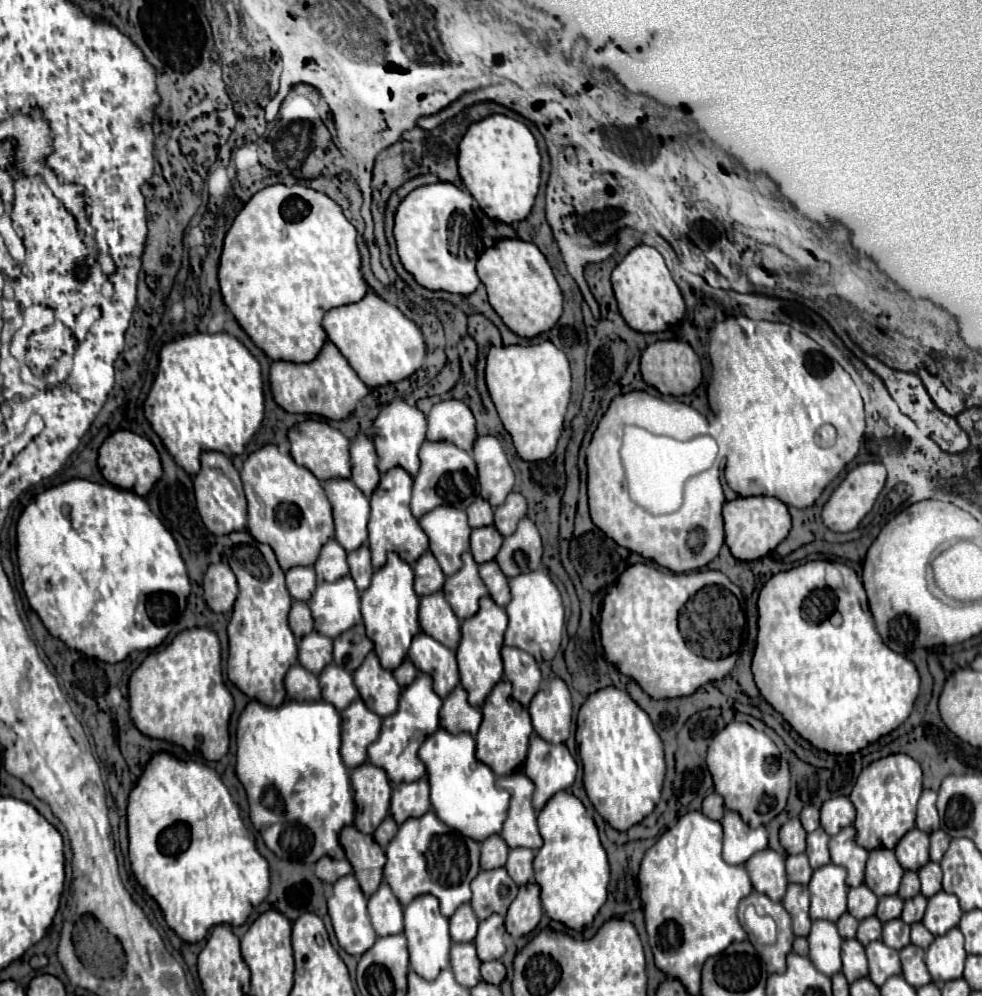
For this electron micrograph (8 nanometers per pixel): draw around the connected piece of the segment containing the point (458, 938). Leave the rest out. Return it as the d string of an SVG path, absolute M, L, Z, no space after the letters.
M468 903L460 905L454 915L448 919L450 923L450 937L456 943L466 943L466 941L474 941L476 937L476 929L478 929L478 921L476 915L472 913L472 907Z

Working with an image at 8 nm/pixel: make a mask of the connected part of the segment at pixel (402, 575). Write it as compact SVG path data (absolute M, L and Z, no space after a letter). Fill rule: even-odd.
M388 553L388 561L374 571L370 587L362 593L362 621L368 639L374 643L374 651L384 669L392 671L404 661L412 637L420 631L418 625L418 595L414 593L412 567L396 553Z

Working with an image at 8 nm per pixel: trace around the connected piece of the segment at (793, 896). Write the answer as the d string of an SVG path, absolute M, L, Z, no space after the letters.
M788 885L786 897L782 899L782 905L788 909L792 915L792 929L796 937L806 937L810 933L810 917L808 917L808 907L810 907L810 893L804 885Z

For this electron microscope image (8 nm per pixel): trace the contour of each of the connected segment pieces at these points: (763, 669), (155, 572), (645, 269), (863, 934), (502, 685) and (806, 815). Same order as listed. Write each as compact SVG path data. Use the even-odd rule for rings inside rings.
M808 561L772 575L762 585L752 673L762 697L800 737L822 751L848 755L906 721L920 677L914 663L894 653L876 633L856 573L840 565L840 575L842 589L832 589L826 583L826 563ZM834 611L842 615L840 625L830 623ZM876 641L880 641L880 669L876 669Z
M70 479L58 487L46 489L44 493L36 495L24 507L24 511L16 523L16 545L18 545L16 547L18 569L20 569L26 599L30 603L30 607L38 613L44 627L48 627L48 631L54 637L58 637L60 641L64 641L70 649L76 649L88 657L96 657L106 663L118 663L118 661L124 661L132 651L144 651L144 649L154 649L154 647L162 645L170 633L170 629L166 629L166 627L170 623L176 623L176 619L182 615L182 611L186 607L186 597L190 595L190 579L188 579L186 565L180 557L174 537L168 533L168 529L162 525L162 521L150 511L147 501L132 491L116 489L109 484L86 481L86 479Z
M648 245L634 247L612 271L612 287L624 321L640 333L658 333L674 327L684 315L684 299L674 283L664 257Z
M874 915L860 921L856 939L858 939L862 945L868 945L870 941L876 941L876 939L880 939L880 937L882 937L882 923L880 923Z
M500 679L482 705L482 723L476 733L478 761L488 765L494 771L494 775L498 775L498 777L514 773L524 763L530 735L532 735L532 721L530 721L526 707L522 707L516 699L512 699L510 681Z
M806 805L800 813L800 821L802 821L802 827L810 833L820 827L820 811L814 805Z

